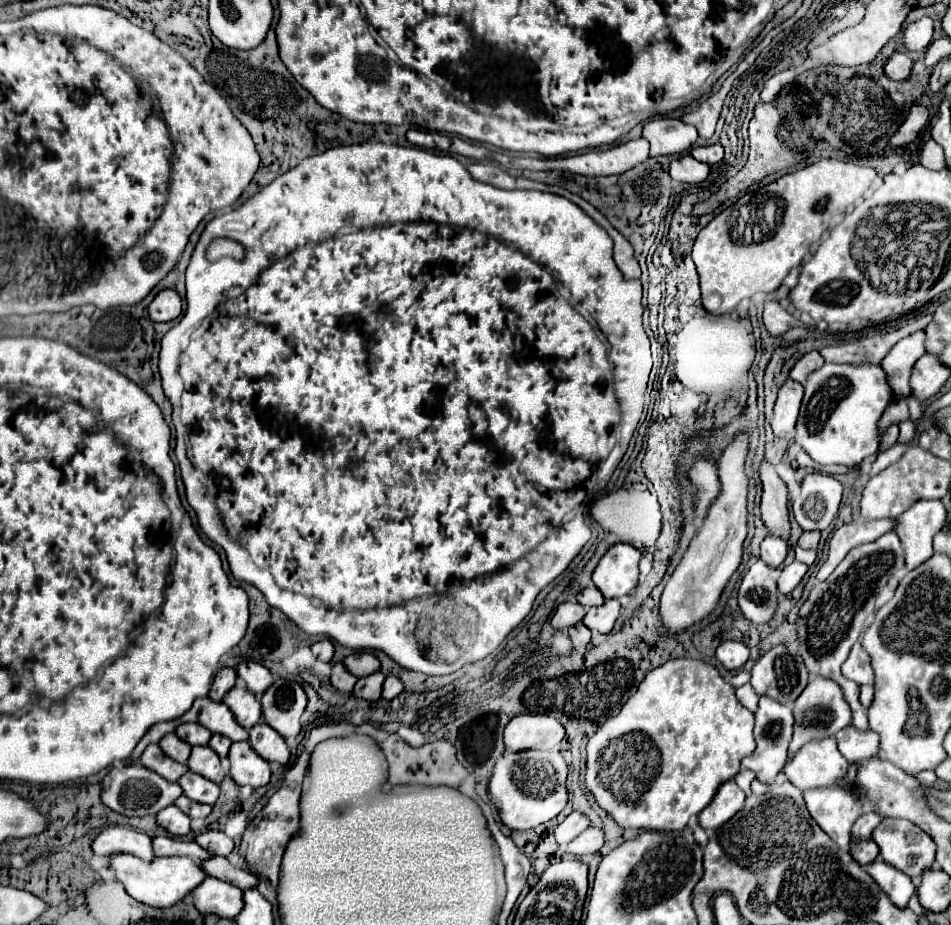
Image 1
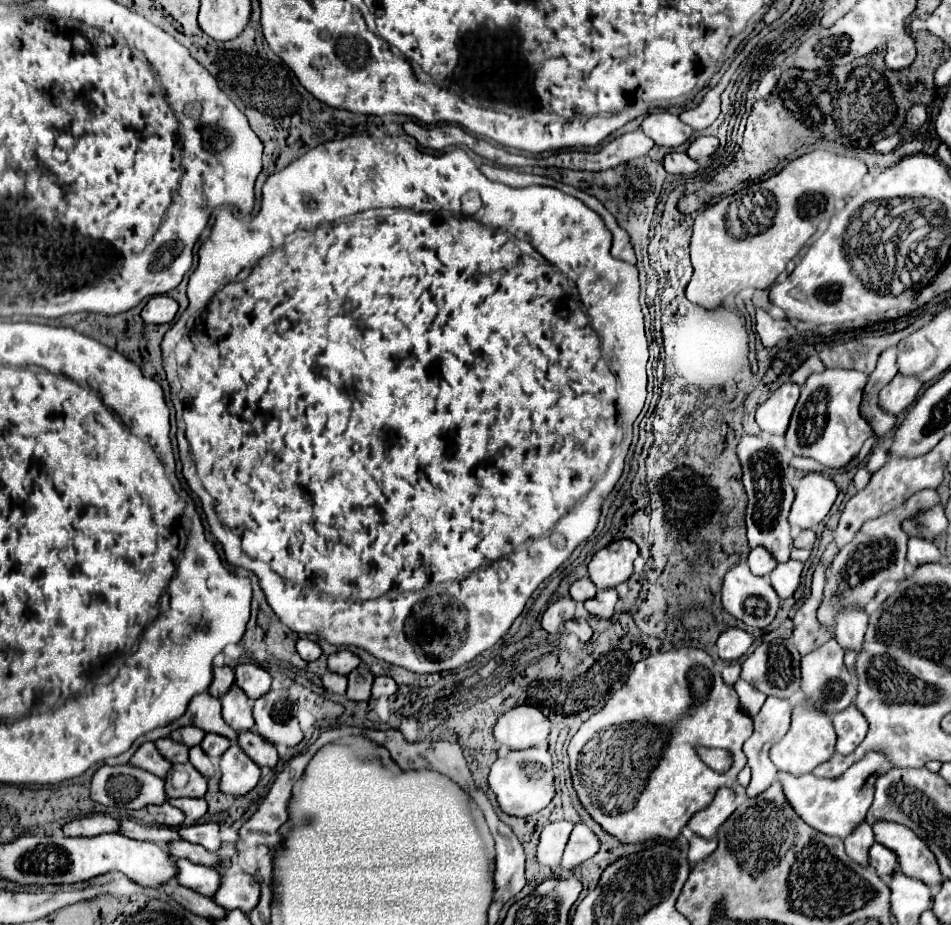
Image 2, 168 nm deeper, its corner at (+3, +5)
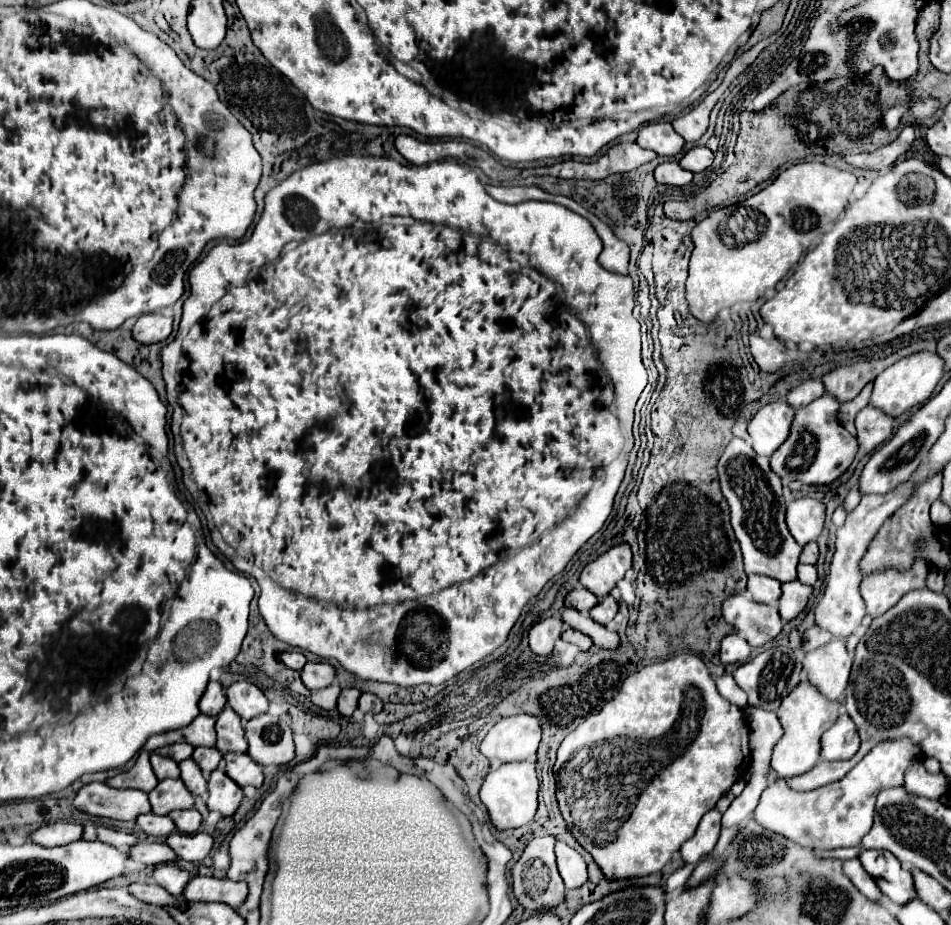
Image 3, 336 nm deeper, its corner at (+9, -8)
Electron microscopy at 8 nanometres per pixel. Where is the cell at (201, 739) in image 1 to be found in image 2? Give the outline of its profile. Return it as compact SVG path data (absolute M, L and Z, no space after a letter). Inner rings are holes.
M186 726L186 728L174 730L170 738L180 742L180 744L184 744L184 746L188 746L188 748L192 748L192 746L198 746L202 742L204 732L200 728L196 728L196 726Z

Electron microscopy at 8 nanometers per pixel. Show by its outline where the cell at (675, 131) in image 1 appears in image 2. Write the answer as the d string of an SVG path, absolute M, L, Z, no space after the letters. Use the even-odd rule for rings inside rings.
M658 112L644 118L642 132L658 146L680 146L690 138L692 128L670 112Z

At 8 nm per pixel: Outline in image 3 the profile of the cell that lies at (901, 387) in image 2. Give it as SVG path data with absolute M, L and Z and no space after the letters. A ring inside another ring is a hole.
M864 407L856 417L858 429L858 443L864 453L870 453L884 441L888 441L894 433L894 417L884 413L878 407Z

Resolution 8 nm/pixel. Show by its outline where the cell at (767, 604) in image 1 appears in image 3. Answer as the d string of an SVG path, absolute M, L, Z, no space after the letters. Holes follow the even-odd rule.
M744 591L732 593L724 599L722 617L752 647L762 647L764 643L772 641L782 629L778 607L768 603L758 603Z

